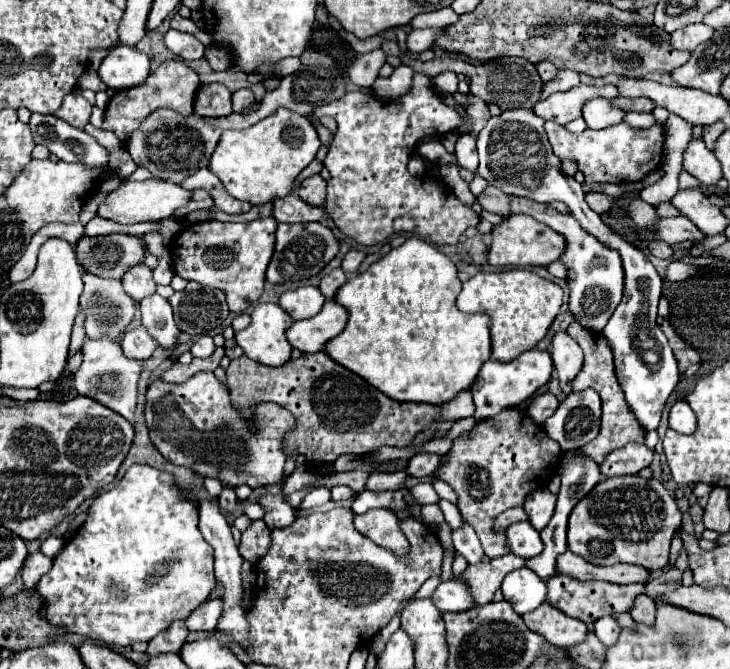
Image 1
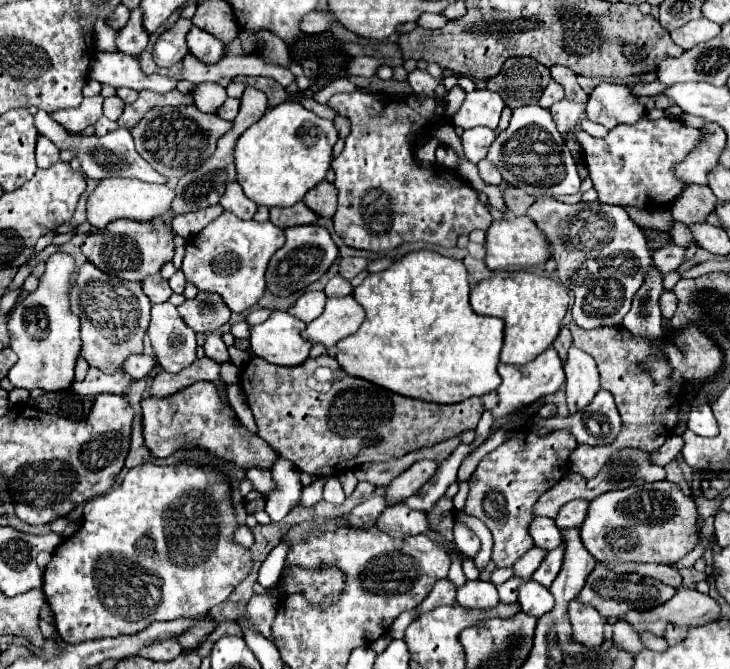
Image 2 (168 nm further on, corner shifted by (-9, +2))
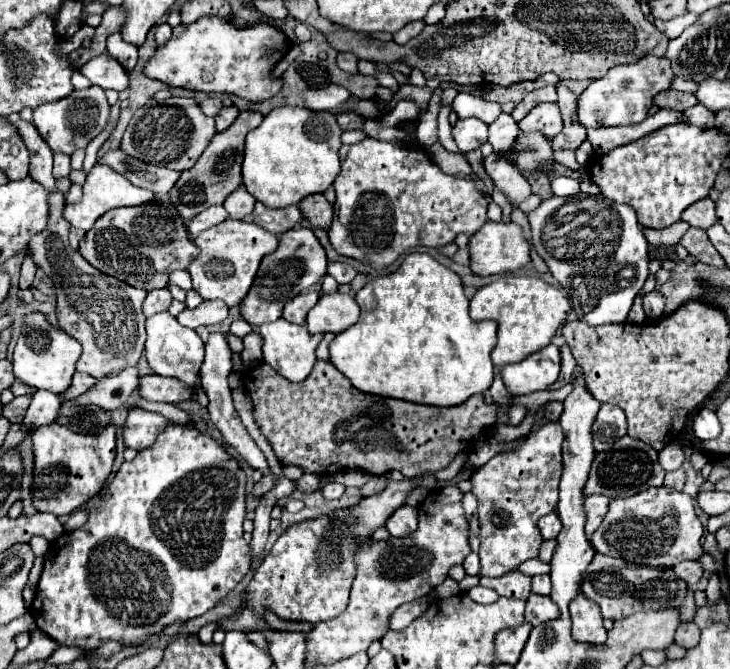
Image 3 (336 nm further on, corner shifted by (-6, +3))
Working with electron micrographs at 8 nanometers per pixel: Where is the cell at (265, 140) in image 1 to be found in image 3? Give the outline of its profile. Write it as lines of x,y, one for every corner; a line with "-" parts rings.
275,107
263,123
247,135
243,159
245,189
271,209
297,205
307,195
325,193
339,175
341,133
343,129
331,111

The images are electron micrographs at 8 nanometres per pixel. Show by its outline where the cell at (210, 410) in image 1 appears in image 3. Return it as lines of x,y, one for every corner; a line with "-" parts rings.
129,409
127,421
125,421
125,429
123,429
123,441
127,447
139,451
139,449
147,449
147,445
153,445
161,427
165,427
169,421
159,415
159,413
151,413
145,409

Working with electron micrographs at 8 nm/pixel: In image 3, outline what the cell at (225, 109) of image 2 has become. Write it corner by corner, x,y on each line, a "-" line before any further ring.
233,105
223,107
223,109
217,113
217,117
215,117
215,127
217,127
217,131
225,131
225,129
237,119
237,115
239,115
239,111
237,111

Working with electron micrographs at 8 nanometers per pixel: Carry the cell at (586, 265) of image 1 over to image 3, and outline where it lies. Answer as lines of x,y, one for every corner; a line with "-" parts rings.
551,197
545,199
533,213
527,215
533,231
533,247
549,265
551,275
559,285
569,293
571,305
579,319
589,325
605,323
623,323
631,311
633,299
649,277
649,257
647,257
647,239
639,229
637,217
629,205
619,205
607,201
605,197
587,197
587,199
565,199

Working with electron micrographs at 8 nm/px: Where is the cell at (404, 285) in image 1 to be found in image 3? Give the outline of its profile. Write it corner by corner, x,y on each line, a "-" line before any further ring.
425,253
407,255
397,273
375,277
357,291
355,301
361,307
359,321
329,343
331,363
353,383
355,389
421,405
455,407
491,387
491,351
497,345
497,323
475,323
469,317
469,299
463,293
459,275
437,263
433,257

